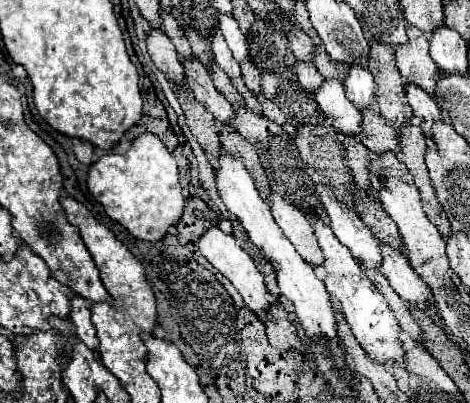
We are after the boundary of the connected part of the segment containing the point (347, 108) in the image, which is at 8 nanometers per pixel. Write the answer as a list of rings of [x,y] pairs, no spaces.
[[[337,80],[323,82],[323,86],[315,94],[321,110],[327,118],[331,118],[331,126],[347,136],[361,134],[361,112],[347,100],[343,84]]]

